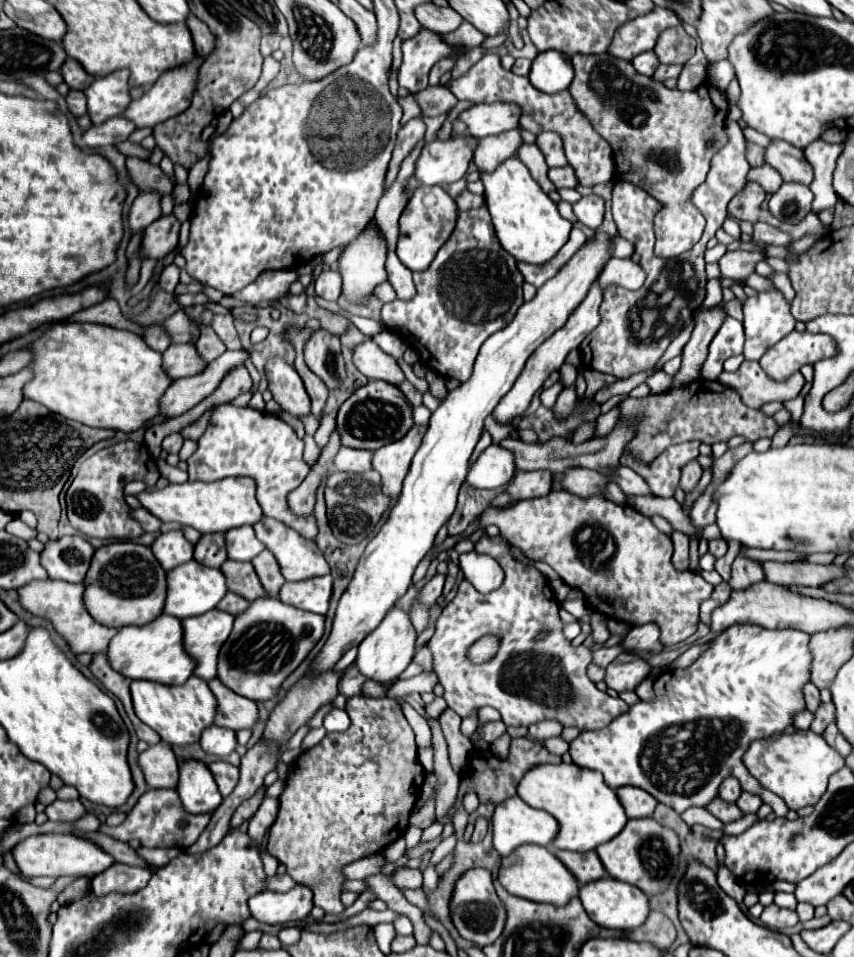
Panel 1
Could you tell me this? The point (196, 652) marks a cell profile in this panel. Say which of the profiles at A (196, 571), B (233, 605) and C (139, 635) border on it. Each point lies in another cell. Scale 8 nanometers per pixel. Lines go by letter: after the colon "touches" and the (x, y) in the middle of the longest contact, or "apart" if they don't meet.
A: touches (198, 614)
B: touches (226, 611)
C: touches (185, 648)

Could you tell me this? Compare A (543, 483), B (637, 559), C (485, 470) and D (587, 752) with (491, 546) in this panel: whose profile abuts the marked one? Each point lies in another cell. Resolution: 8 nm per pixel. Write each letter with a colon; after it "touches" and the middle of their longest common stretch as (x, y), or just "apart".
A: apart
B: touches (504, 538)
C: apart
D: touches (608, 723)

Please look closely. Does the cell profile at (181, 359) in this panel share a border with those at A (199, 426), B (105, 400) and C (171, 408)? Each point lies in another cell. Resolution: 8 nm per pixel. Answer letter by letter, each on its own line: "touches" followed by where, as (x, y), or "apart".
A: apart
B: touches (163, 368)
C: touches (190, 375)

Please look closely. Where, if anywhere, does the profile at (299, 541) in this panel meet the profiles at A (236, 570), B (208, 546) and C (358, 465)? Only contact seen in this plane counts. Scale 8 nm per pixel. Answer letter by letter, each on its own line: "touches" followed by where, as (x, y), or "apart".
A: apart
B: apart
C: apart

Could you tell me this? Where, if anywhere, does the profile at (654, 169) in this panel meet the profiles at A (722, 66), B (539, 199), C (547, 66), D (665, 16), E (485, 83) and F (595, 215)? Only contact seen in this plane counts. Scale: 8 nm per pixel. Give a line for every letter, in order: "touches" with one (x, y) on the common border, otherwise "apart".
A: touches (715, 86)
B: apart
C: touches (573, 71)
D: touches (618, 57)
E: touches (589, 122)
F: apart

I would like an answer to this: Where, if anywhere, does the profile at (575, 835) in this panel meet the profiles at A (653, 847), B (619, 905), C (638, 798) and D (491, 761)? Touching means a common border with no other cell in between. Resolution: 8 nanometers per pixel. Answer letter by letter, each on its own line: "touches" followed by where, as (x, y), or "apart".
A: touches (614, 837)
B: apart
C: touches (621, 805)
D: touches (531, 768)

